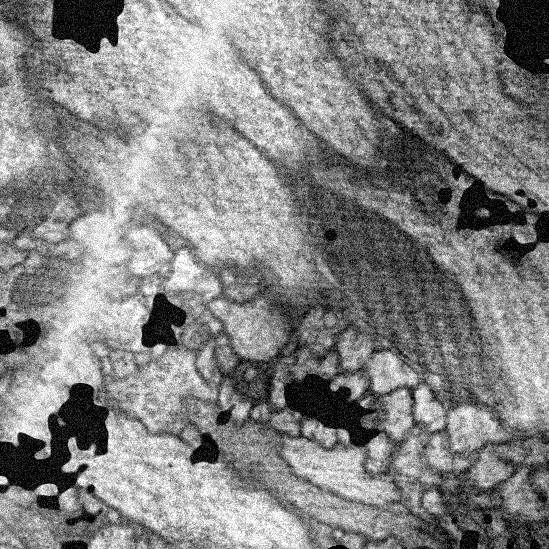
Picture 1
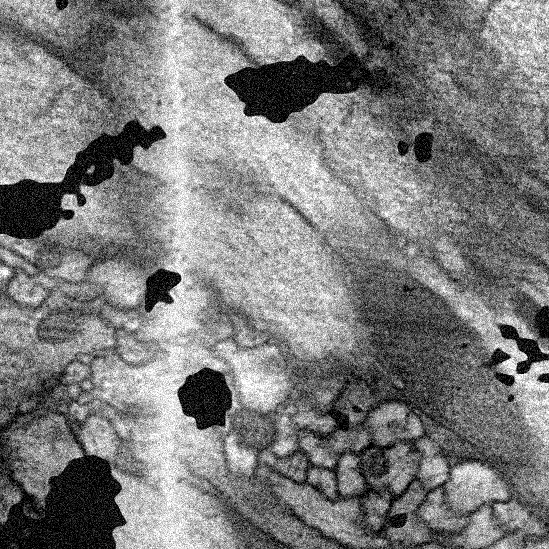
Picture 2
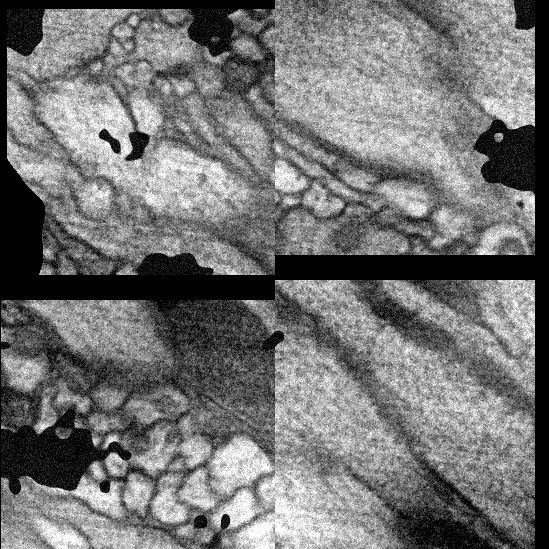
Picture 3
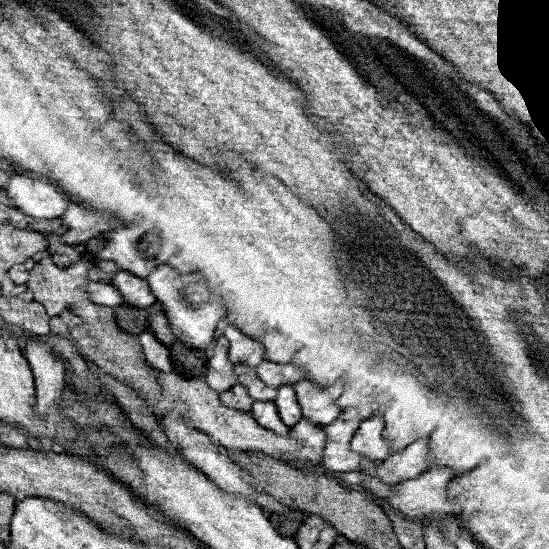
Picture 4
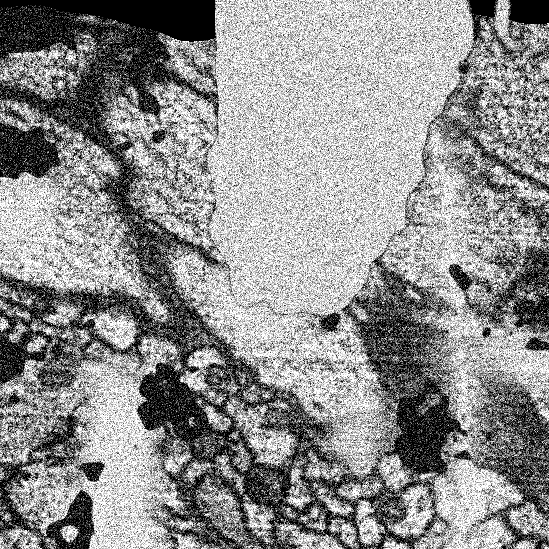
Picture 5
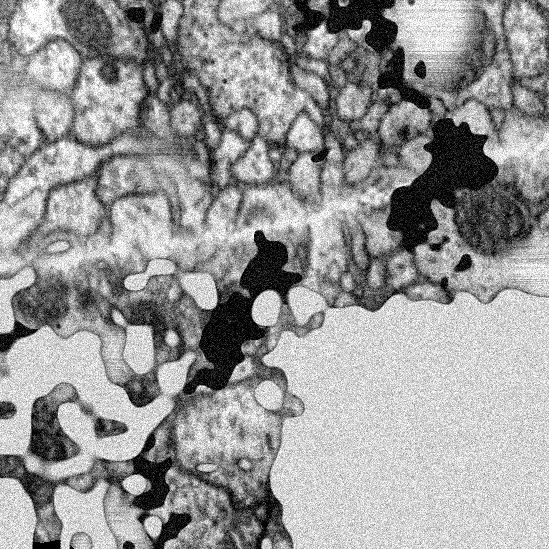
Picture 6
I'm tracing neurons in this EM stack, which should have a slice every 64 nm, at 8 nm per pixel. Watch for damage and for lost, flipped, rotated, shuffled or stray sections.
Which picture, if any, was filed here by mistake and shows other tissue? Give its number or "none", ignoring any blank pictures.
6

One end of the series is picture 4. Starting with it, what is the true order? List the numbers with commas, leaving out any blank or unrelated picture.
4, 3, 5, 2, 1

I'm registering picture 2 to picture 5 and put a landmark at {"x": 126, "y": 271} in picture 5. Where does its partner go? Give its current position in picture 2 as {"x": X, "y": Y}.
{"x": 133, "y": 232}

